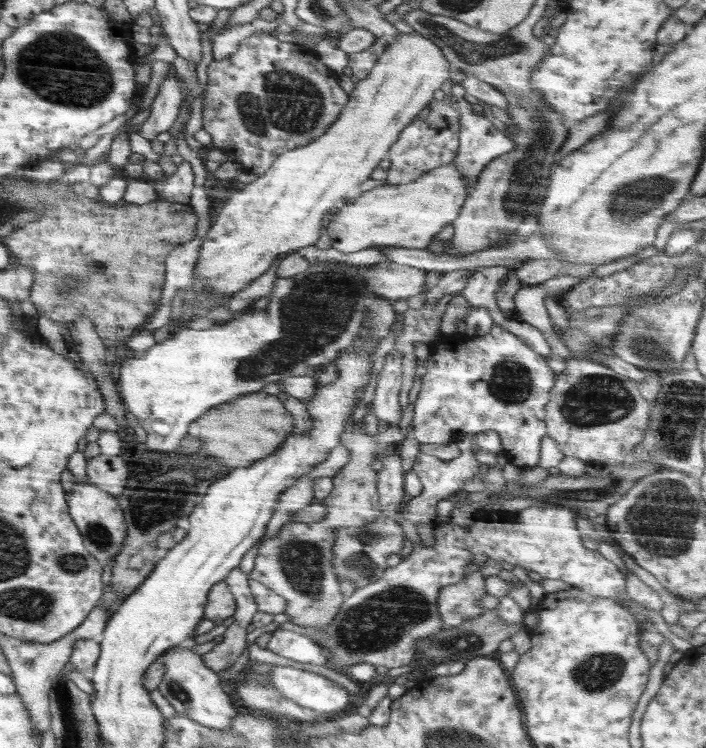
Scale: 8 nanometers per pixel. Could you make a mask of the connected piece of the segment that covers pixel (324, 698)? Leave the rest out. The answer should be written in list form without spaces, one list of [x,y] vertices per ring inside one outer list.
[[[274,665],[268,678],[280,696],[314,712],[336,712],[350,702],[346,688],[318,673]]]

